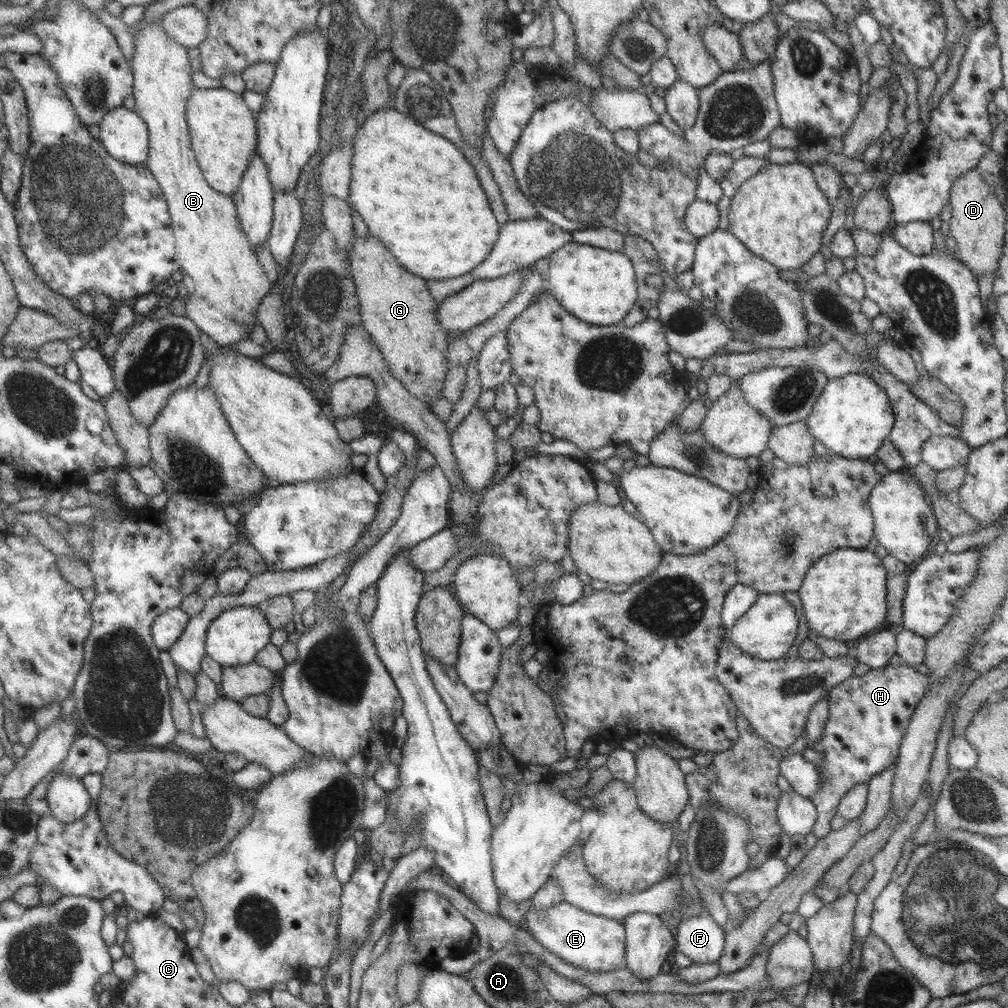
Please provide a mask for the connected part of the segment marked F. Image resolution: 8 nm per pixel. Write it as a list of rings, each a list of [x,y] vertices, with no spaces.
[[[707,912],[683,917],[674,938],[676,951],[693,963],[715,962],[722,956],[725,931]]]

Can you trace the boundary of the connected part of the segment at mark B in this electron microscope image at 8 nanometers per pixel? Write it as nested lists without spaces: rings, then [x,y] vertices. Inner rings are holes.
[[[156,16],[151,22],[146,22],[140,30],[135,30],[133,34],[131,96],[134,108],[132,111],[142,118],[148,130],[149,144],[144,165],[157,181],[168,206],[175,256],[180,262],[178,269],[192,280],[195,294],[204,298],[211,306],[218,308],[229,320],[242,324],[250,333],[255,324],[253,318],[257,305],[270,291],[272,282],[265,277],[263,267],[259,265],[257,256],[240,227],[232,199],[211,189],[194,161],[185,118],[186,100],[195,88],[191,83],[192,71],[189,67],[187,48],[177,45],[177,42],[162,31],[160,18],[161,16]]]

